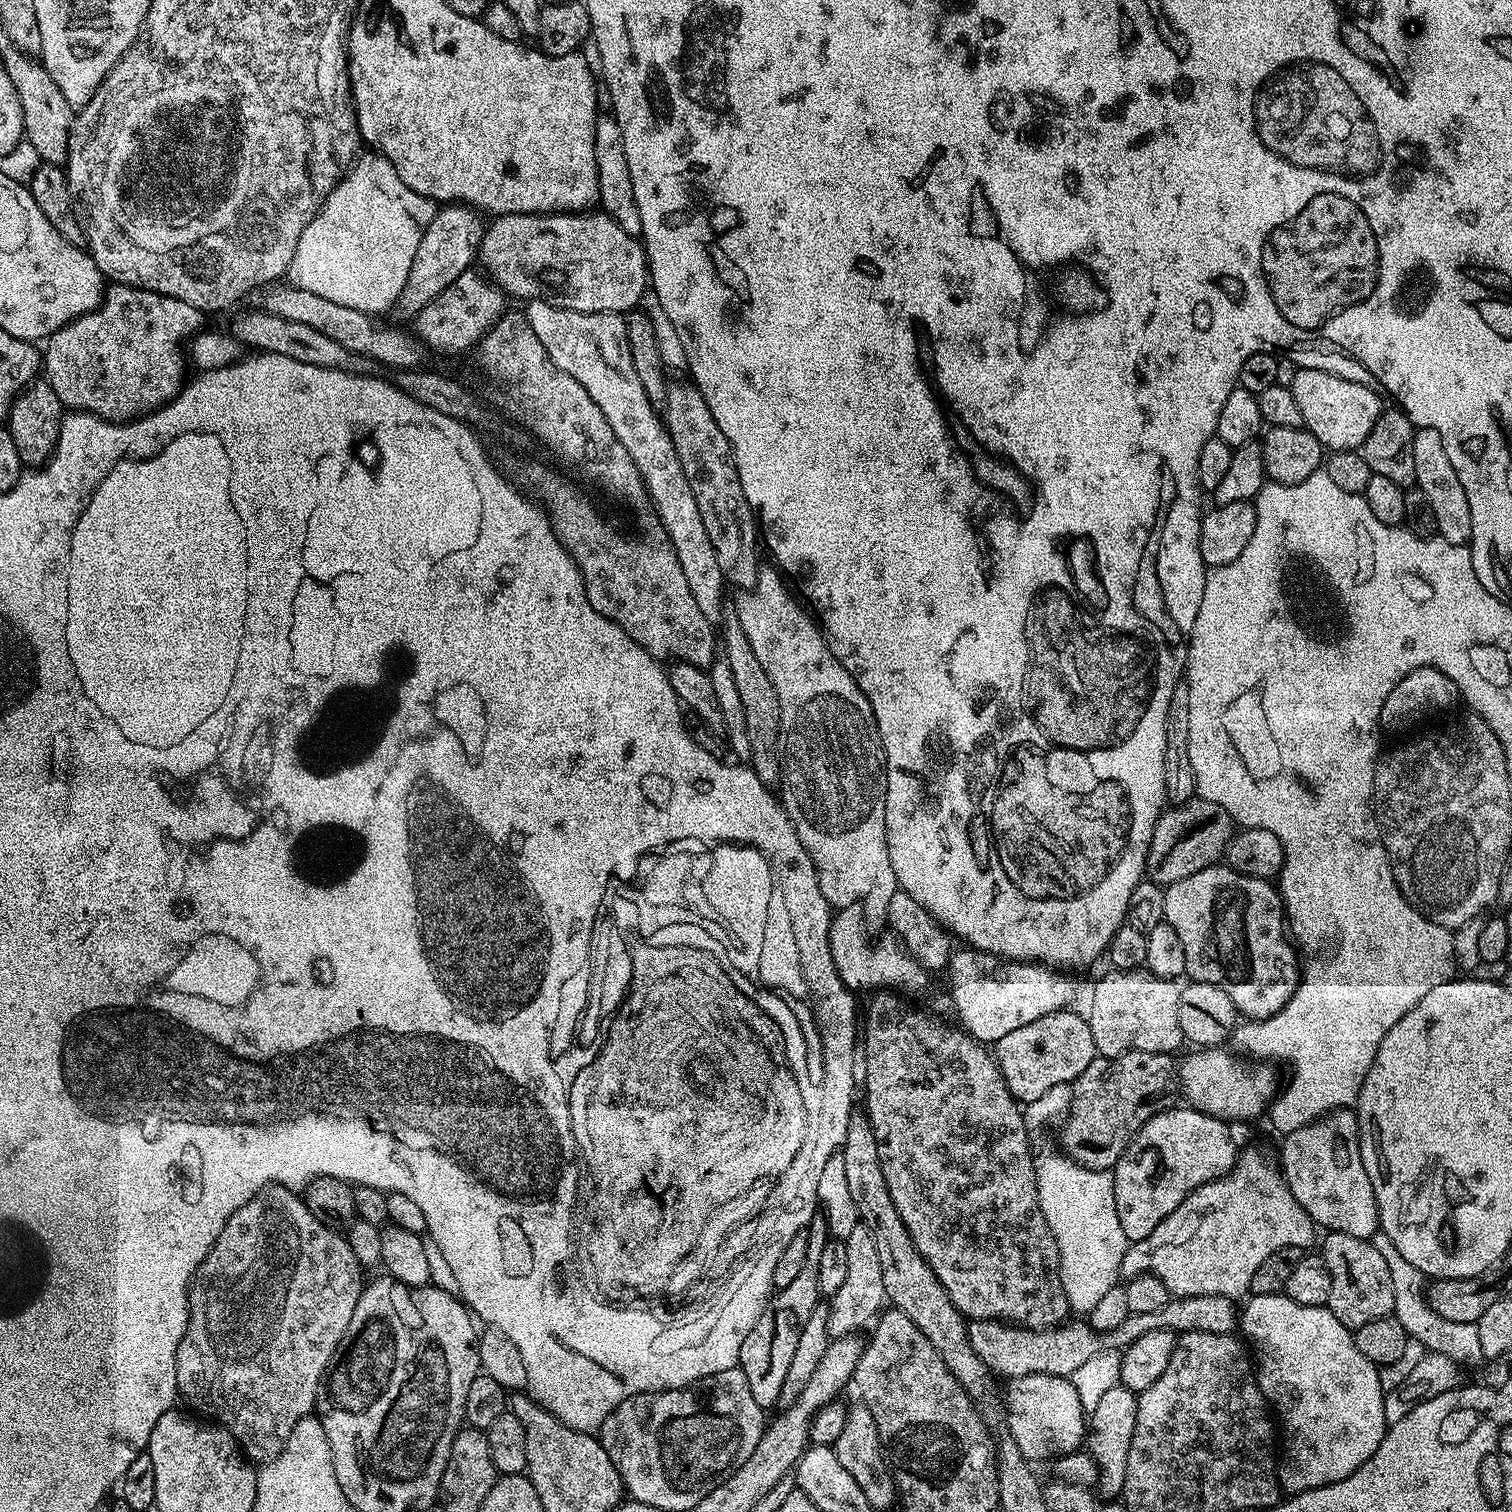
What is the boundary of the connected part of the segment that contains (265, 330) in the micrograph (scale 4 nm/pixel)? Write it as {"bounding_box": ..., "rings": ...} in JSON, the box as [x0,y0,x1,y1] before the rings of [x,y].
{"bounding_box":[226,310,382,376],"rings":[[[257,310],[257,312],[236,312],[233,311],[231,313],[232,321],[226,325],[226,331],[228,335],[235,338],[235,340],[239,341],[241,345],[248,346],[250,344],[252,347],[251,349],[259,350],[260,352],[273,352],[274,354],[282,354],[286,358],[294,358],[298,362],[302,362],[303,364],[310,364],[312,366],[322,366],[323,368],[334,368],[336,370],[342,370],[343,372],[353,372],[354,374],[358,374],[359,376],[380,376],[382,372],[382,365],[379,361],[375,360],[374,358],[370,358],[366,354],[358,354],[354,350],[346,350],[346,346],[340,345],[339,342],[334,342],[332,338],[326,338],[326,334],[319,333],[318,330],[314,330],[314,326],[306,326],[303,322],[290,322],[290,318],[282,318],[281,316],[275,316],[274,314],[270,314],[269,312],[265,312],[263,310]]]}

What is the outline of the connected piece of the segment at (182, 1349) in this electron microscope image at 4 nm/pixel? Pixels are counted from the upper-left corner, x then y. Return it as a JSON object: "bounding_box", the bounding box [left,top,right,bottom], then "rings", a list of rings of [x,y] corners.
{"bounding_box":[175,1184,362,1461],"rings":[[[269,1184],[267,1188],[261,1188],[257,1196],[250,1198],[250,1202],[246,1202],[246,1206],[238,1209],[226,1222],[226,1226],[222,1226],[222,1234],[218,1234],[218,1242],[214,1242],[210,1254],[206,1254],[206,1258],[192,1277],[192,1286],[188,1289],[188,1325],[186,1334],[178,1346],[176,1359],[175,1391],[179,1399],[181,1396],[189,1404],[187,1405],[189,1409],[197,1408],[192,1410],[199,1413],[201,1417],[227,1428],[249,1461],[272,1460],[286,1446],[296,1423],[315,1409],[316,1396],[320,1392],[321,1384],[324,1383],[328,1365],[332,1363],[336,1348],[346,1334],[346,1326],[350,1326],[354,1306],[358,1306],[362,1287],[360,1274],[362,1274],[362,1267],[347,1239],[337,1229],[318,1222],[318,1218],[310,1214],[308,1205],[293,1189],[284,1188],[280,1184]]]}

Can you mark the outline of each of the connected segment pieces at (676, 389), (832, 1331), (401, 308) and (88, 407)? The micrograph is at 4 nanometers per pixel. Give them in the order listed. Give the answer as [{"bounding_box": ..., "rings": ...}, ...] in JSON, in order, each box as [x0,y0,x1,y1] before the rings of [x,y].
[{"bounding_box":[662,382,760,574],"rings":[[[690,382],[671,383],[662,405],[662,418],[675,444],[683,473],[690,482],[718,568],[725,574],[732,564],[752,564],[752,560],[744,560],[744,552],[760,552],[758,521],[742,491],[729,440],[719,429],[718,422],[714,422],[706,400]]]},{"bounding_box":[828,1222,886,1336],"rings":[[[863,1222],[850,1230],[846,1246],[846,1278],[842,1286],[830,1298],[828,1309],[828,1335],[850,1336],[859,1333],[859,1328],[867,1329],[877,1319],[878,1313],[885,1307],[886,1297],[882,1286],[882,1266],[878,1259],[878,1246],[874,1246],[874,1238]]]},{"bounding_box":[394,202,486,318],"rings":[[[448,202],[437,207],[430,226],[422,234],[422,242],[418,242],[418,250],[414,253],[414,262],[410,274],[406,278],[406,286],[396,299],[394,312],[400,316],[415,318],[454,278],[469,271],[477,259],[480,243],[484,237],[486,220],[477,209],[459,202]]]},{"bounding_box":[42,282,206,422],"rings":[[[112,282],[105,287],[98,308],[62,325],[47,337],[48,349],[45,347],[42,352],[42,372],[65,409],[90,412],[105,420],[127,422],[141,414],[153,413],[180,391],[186,380],[186,356],[180,353],[180,343],[201,331],[203,320],[206,320],[205,313],[190,306],[190,302],[182,302],[154,290]]]}]

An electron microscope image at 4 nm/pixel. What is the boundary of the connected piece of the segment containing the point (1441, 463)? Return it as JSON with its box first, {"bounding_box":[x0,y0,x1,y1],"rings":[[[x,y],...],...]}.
{"bounding_box":[1414,428,1472,545],"rings":[[[1417,428],[1414,434],[1414,474],[1415,487],[1426,494],[1430,507],[1434,510],[1439,539],[1451,544],[1467,545],[1472,539],[1470,502],[1466,502],[1466,490],[1462,490],[1462,482],[1458,480],[1454,462],[1446,454],[1446,446],[1442,446],[1442,437],[1438,435],[1438,430]]]}

